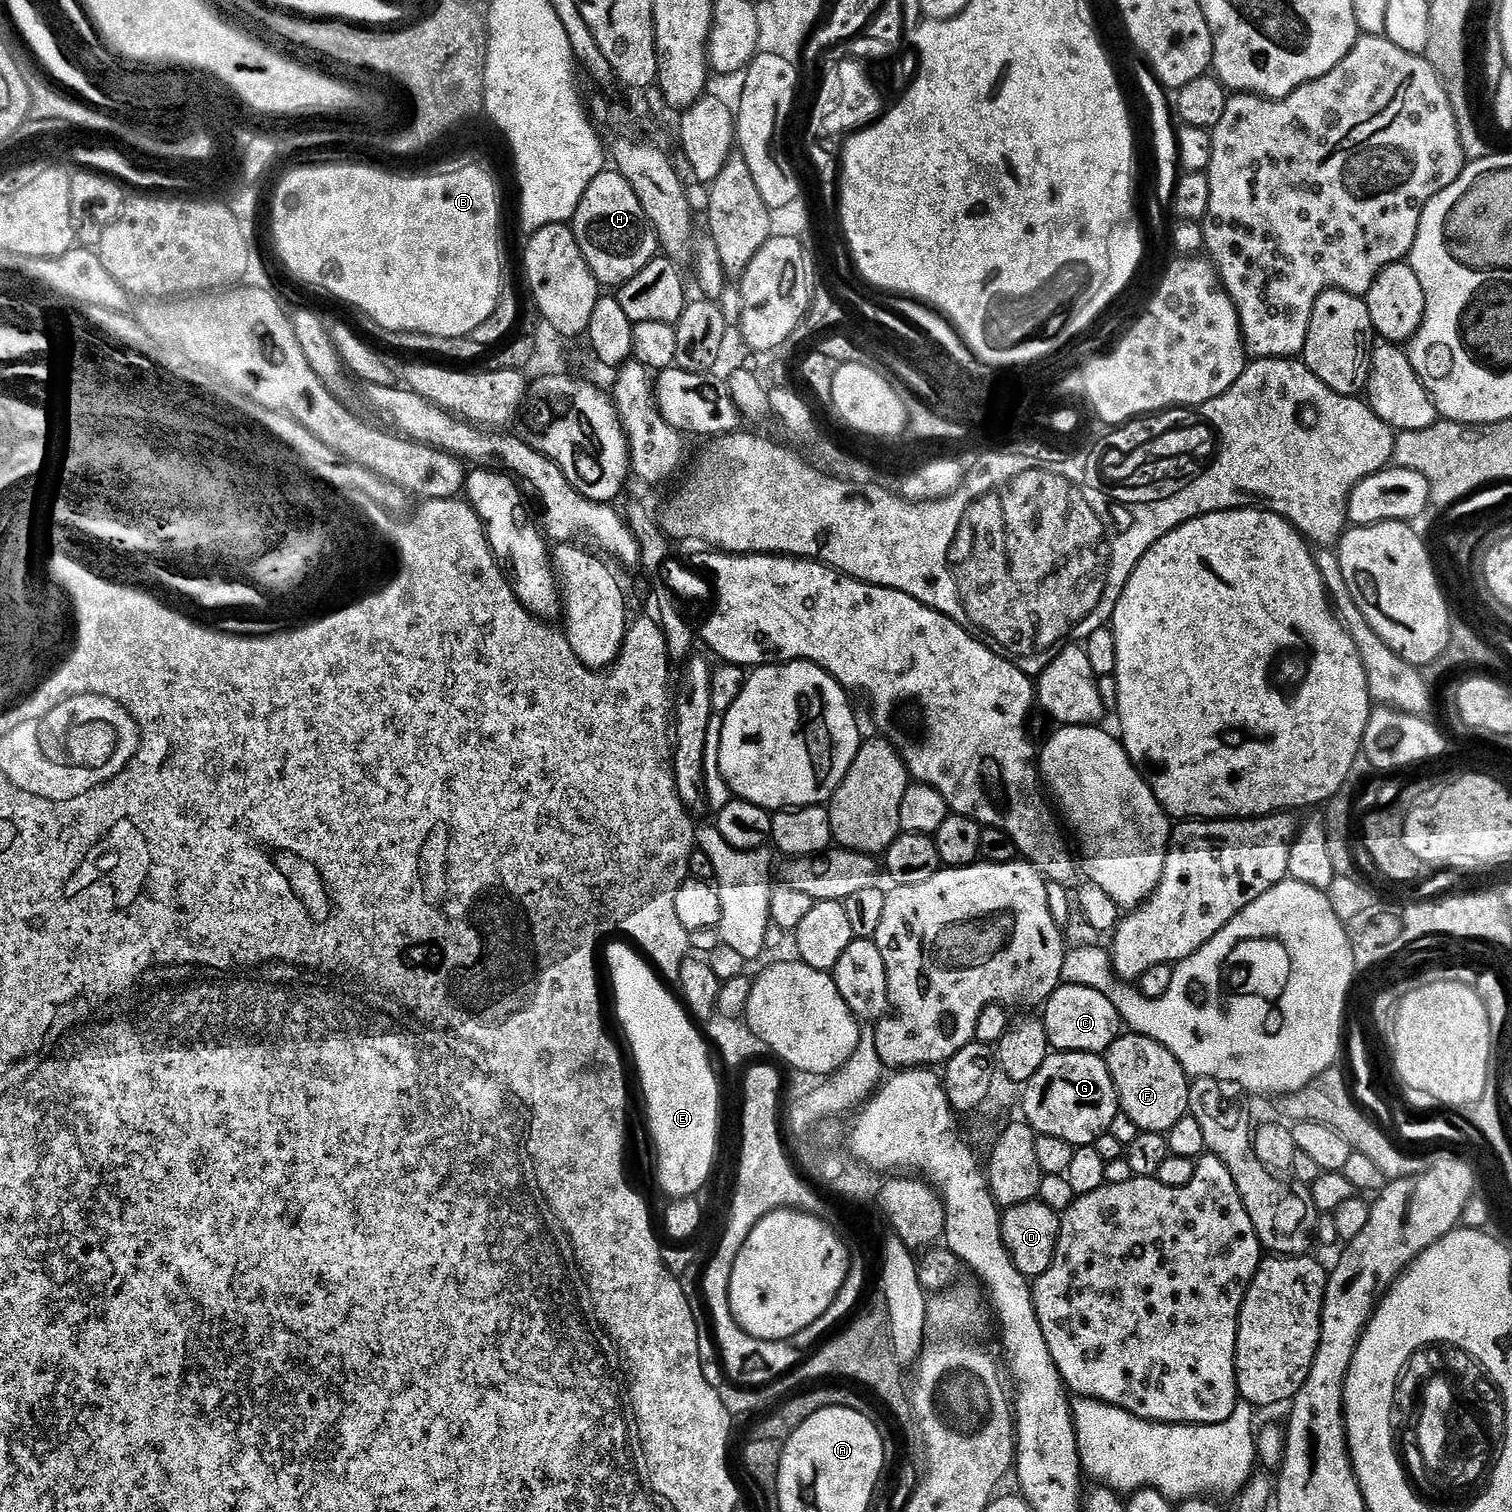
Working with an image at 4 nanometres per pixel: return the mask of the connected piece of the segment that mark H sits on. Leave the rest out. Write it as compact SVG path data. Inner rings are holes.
M605 170L596 175L586 194L582 194L570 227L576 235L576 244L601 286L630 282L642 266L658 255L658 241L652 223L642 210L642 202L638 202L638 194L634 194L630 182L622 178L619 170Z

